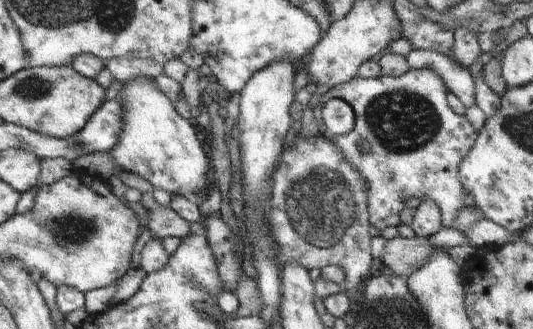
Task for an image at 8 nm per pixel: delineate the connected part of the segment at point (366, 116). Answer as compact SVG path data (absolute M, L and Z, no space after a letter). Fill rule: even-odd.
M410 68L400 77L380 75L375 78L353 77L350 81L335 85L330 91L321 95L320 103L313 109L313 114L320 115L324 103L334 98L344 100L353 109L355 122L352 131L333 136L324 125L318 125L320 133L328 136L349 159L349 162L362 174L366 184L367 204L371 225L384 231L390 226L398 227L400 211L405 208L404 201L416 197L422 201L429 198L434 201L441 213L444 228L455 227L458 214L464 205L465 197L462 184L458 181L458 168L463 157L471 151L477 133L466 115L456 114L446 100L448 88L442 78L430 68ZM358 141L370 144L369 153L360 153Z

